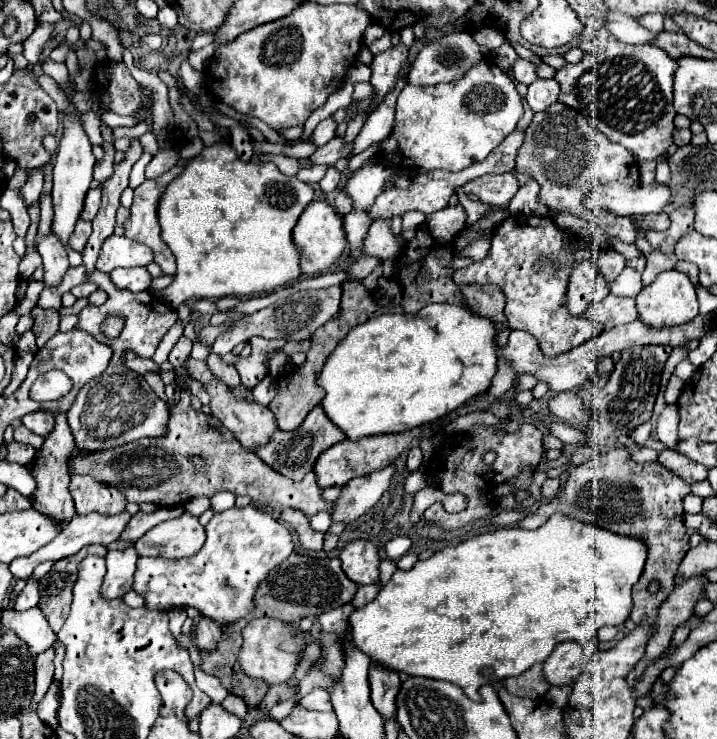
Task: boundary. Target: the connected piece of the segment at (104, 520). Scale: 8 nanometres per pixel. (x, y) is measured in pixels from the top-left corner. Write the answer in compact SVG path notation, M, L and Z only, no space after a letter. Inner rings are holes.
M92 512L92 514L88 514L88 516L74 516L72 520L70 520L70 524L66 524L62 530L60 530L60 534L52 540L52 542L48 542L46 546L42 546L42 548L38 548L36 552L32 552L32 554L28 554L28 556L22 556L22 558L16 558L16 560L12 560L10 562L10 572L12 572L12 576L18 580L18 578L28 578L32 572L34 572L34 568L38 566L38 564L42 564L42 562L46 562L46 560L60 560L60 558L66 558L66 556L72 556L74 552L78 552L80 548L84 548L84 546L90 546L90 544L104 544L104 546L108 546L110 542L114 542L114 540L118 540L118 536L120 536L120 532L124 530L124 524L130 520L130 516L126 514L126 512L120 512L120 514L116 514L116 516L100 516L100 514L96 514L96 512Z

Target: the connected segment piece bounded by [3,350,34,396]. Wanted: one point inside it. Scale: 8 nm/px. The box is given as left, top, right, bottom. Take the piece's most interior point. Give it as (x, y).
(22, 363)

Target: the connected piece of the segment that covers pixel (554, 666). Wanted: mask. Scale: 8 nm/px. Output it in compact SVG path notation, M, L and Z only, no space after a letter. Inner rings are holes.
M560 642L554 648L552 656L544 662L546 680L552 686L572 684L582 672L582 644L578 642Z

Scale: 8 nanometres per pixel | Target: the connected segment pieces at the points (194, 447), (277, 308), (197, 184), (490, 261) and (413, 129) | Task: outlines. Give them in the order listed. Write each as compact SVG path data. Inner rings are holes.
M186 394L172 408L166 422L166 432L162 436L140 438L136 442L98 452L74 448L68 468L70 474L88 474L102 484L114 486L128 502L136 504L152 502L156 506L176 506L186 504L196 496L212 498L218 492L232 492L234 496L250 496L252 504L258 508L270 508L274 512L280 512L282 508L298 508L308 518L322 510L330 513L334 510L334 503L327 504L323 500L324 490L318 486L314 472L304 476L300 482L292 482L278 472L272 472L272 468L268 468L256 454L242 448L232 432L220 424L220 420L204 412L196 412ZM192 454L200 454L206 460L206 470L198 472L192 468L192 462L188 460Z
M330 286L324 290L306 290L306 292L298 292L286 300L278 300L274 306L268 306L264 310L258 310L254 314L244 316L242 320L238 320L228 332L220 334L216 338L216 342L212 344L212 352L216 354L228 354L234 350L234 346L238 346L240 342L244 342L244 338L252 338L252 336L262 336L262 338L286 338L286 340L306 340L310 338L320 326L324 326L328 320L334 318L334 314L340 308L340 296L342 296L342 288L340 286Z
M224 140L204 146L158 202L160 238L176 256L178 268L174 282L154 296L176 308L192 298L260 296L296 280L300 252L292 242L292 228L312 198L310 184L284 176L274 162L244 162Z
M522 216L520 224L500 224L492 236L490 254L482 262L474 262L466 268L456 270L452 280L460 288L468 286L468 284L494 284L494 286L498 286L506 296L504 314L506 314L508 322L512 324L512 328L518 328L518 330L532 334L538 340L540 350L544 354L558 356L558 354L564 354L576 346L580 346L582 342L592 338L596 332L594 322L576 318L576 316L568 314L568 308L566 308L566 286L568 286L568 276L570 276L572 268L580 260L592 256L590 252L576 250L576 244L578 244L578 238L574 234L570 234L568 230L560 232L560 228L550 218Z
M482 60L464 76L464 80L452 82L452 84L438 84L438 86L414 86L406 84L402 92L398 94L396 102L396 116L394 116L394 128L388 138L380 142L380 154L394 162L394 154L402 156L408 166L422 168L422 170L462 170L474 162L482 162L518 124L522 118L522 98L518 96L514 82L496 66L496 62Z

